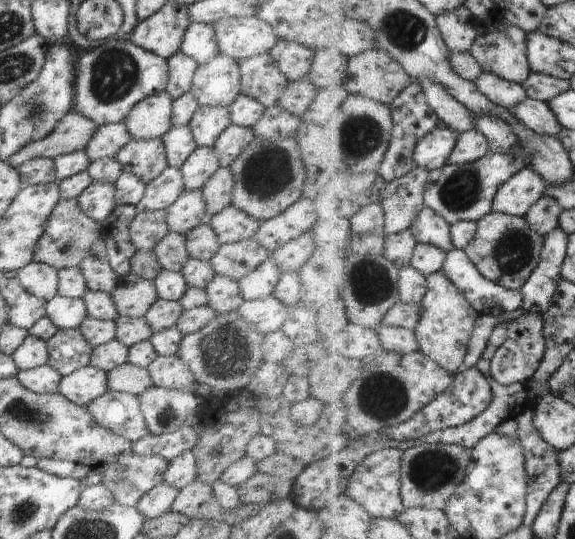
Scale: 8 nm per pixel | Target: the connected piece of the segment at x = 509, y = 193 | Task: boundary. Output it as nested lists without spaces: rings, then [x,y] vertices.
[[[528,166],[505,182],[495,199],[495,210],[504,214],[526,217],[546,195],[549,183],[537,170]]]

